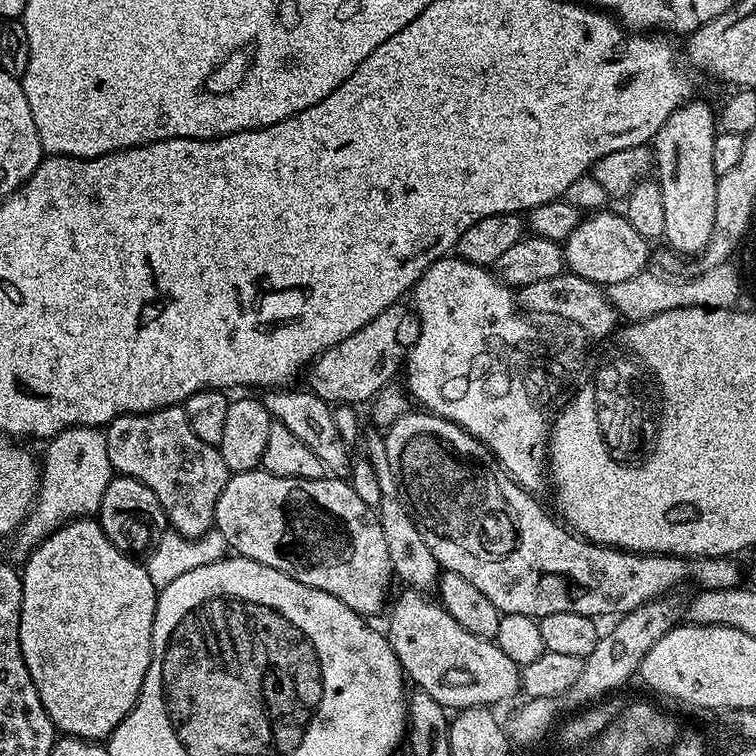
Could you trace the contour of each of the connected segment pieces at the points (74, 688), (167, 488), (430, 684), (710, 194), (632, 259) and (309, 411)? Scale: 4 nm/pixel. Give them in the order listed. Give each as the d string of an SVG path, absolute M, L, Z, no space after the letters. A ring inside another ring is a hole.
M85 518L72 520L56 528L41 544L27 553L28 561L22 567L22 610L20 611L20 645L22 658L26 662L26 670L30 670L30 678L42 698L42 706L56 727L57 733L65 736L76 736L79 740L107 741L113 730L120 725L122 718L130 714L135 706L138 694L142 690L142 682L146 678L146 670L150 670L152 661L152 627L156 617L156 598L158 589L150 582L147 567L139 559L127 556L102 530L99 519Z
M183 406L119 416L106 425L104 437L113 473L138 478L142 486L150 486L150 490L154 490L158 502L164 507L164 513L168 515L171 531L190 538L198 538L202 534L213 531L218 498L226 486L230 473L226 462L222 462L219 447L202 442L202 438L194 434L190 426L190 418L186 418L186 410Z
M404 590L396 601L390 604L388 616L388 628L386 635L398 662L404 667L405 677L416 683L419 691L430 694L434 702L441 704L445 710L461 710L463 708L482 708L485 706L497 706L503 700L508 700L512 695L520 692L521 665L510 662L507 654L496 645L495 640L478 638L478 634L470 634L470 630L462 630L458 622L454 622L451 616L439 602L432 604L426 598L423 591Z
M689 102L679 108L658 130L654 138L654 172L662 190L662 214L666 218L663 239L684 256L703 253L714 230L716 181L714 138L718 116L704 104Z
M596 210L585 215L580 225L570 234L570 238L562 244L567 271L605 286L632 278L650 264L649 241L642 234L638 234L638 230L634 230L634 226L630 226L628 219L619 211L608 211Z
M285 386L283 388L273 388L263 393L262 399L266 410L272 415L273 421L282 426L286 426L286 430L290 430L290 434L295 434L318 458L318 462L322 462L325 473L332 478L344 478L352 471L354 456L351 456L350 445L342 440L338 434L338 425L334 422L334 408L327 400L318 398L318 394L301 390L299 392L296 386Z

